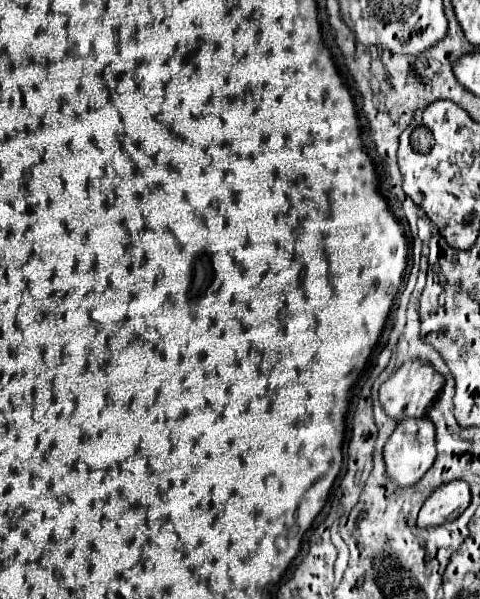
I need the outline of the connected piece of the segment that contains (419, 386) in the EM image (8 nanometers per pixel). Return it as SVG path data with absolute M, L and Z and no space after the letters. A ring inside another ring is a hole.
M411 360L405 362L397 372L391 374L391 378L381 384L379 388L379 398L383 404L385 414L393 416L395 420L403 420L403 418L419 418L427 414L429 404L433 404L433 400L439 396L439 392L443 390L443 382L445 378L427 362L421 360Z

